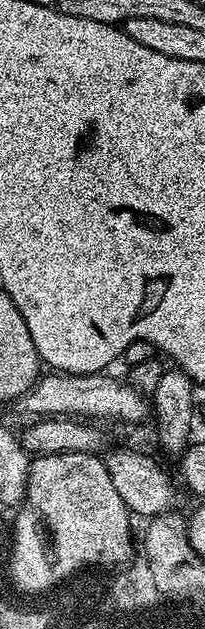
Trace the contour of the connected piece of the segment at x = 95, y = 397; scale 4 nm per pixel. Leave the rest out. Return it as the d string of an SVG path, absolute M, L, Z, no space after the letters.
M103 373L96 375L43 374L35 386L23 395L20 403L26 406L28 414L34 415L30 417L89 417L91 420L119 419L122 423L138 423L152 411L147 396L140 394L130 386L129 382L113 379Z

